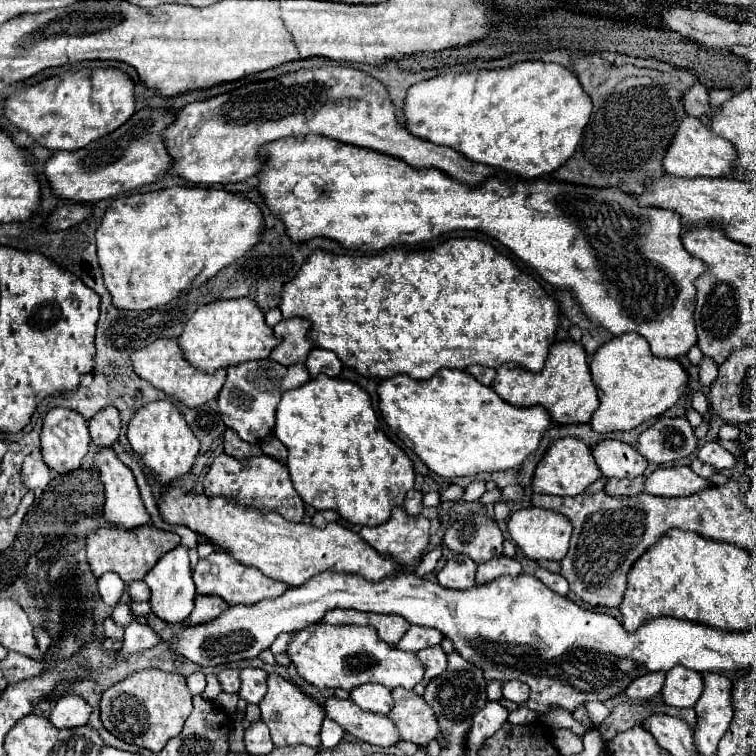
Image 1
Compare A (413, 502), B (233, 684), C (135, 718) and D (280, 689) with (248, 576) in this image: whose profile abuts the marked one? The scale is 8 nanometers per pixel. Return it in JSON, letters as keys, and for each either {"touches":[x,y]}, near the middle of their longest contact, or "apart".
{"A":"apart","B":"apart","C":"apart","D":"apart"}

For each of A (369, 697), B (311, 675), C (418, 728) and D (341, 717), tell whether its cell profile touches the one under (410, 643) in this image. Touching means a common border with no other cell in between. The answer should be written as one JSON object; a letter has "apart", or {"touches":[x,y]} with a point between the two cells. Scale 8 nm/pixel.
{"A":"apart","B":{"touches":[404,651]},"C":"apart","D":"apart"}

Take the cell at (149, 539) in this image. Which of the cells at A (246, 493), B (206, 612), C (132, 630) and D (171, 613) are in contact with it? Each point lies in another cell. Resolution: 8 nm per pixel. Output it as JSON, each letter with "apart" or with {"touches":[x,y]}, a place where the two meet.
{"A":"apart","B":"apart","C":"apart","D":{"touches":[158,560]}}

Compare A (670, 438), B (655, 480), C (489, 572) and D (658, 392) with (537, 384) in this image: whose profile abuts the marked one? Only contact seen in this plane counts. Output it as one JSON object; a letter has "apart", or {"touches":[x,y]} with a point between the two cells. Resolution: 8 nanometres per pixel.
{"A":"apart","B":"apart","C":"apart","D":{"touches":[595,387]}}

